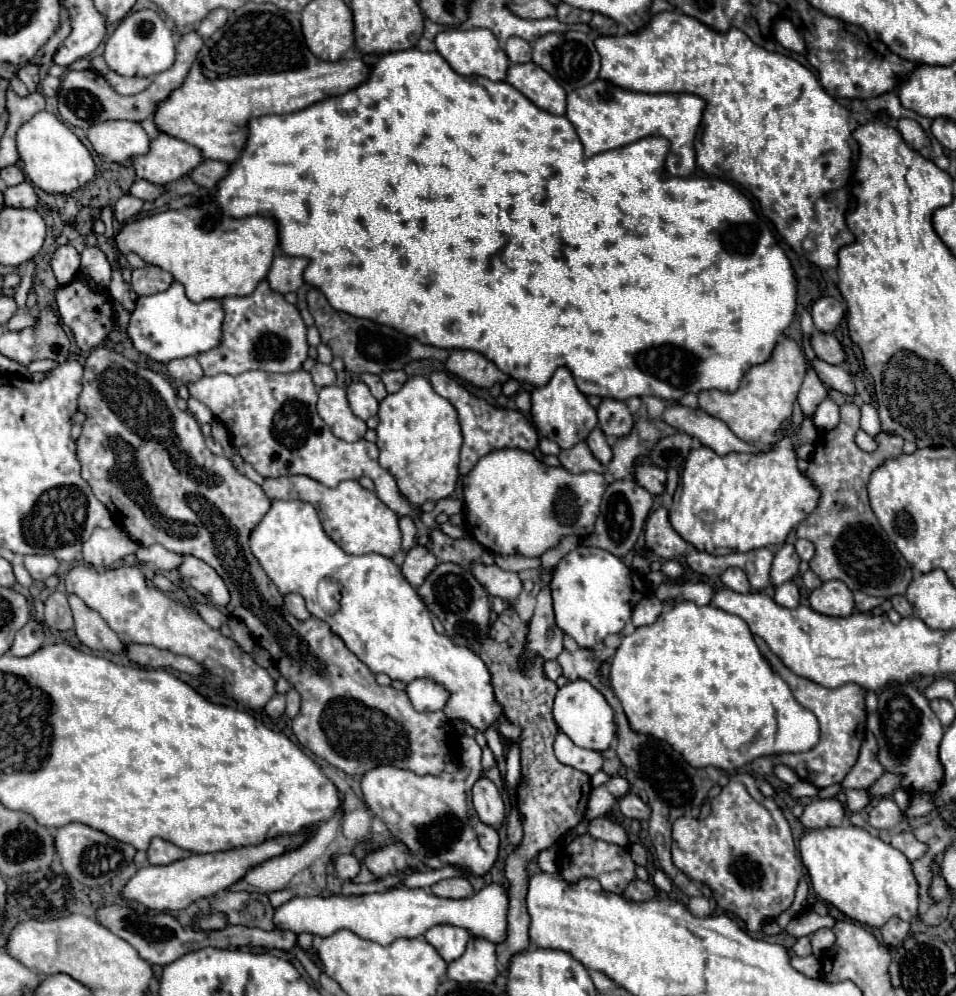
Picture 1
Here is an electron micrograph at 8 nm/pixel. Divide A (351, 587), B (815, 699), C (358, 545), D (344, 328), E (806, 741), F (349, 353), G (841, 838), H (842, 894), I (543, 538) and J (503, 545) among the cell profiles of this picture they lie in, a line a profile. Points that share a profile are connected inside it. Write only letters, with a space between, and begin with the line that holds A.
A
B
C
D F
E
G H
I J

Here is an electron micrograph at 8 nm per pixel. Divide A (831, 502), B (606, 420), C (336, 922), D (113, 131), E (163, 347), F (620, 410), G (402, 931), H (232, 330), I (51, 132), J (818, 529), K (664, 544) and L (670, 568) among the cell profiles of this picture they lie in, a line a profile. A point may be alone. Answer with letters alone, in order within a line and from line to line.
A J
B F
C G
D
E
H
I
K
L

